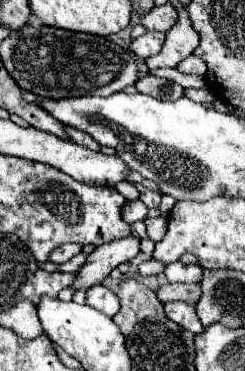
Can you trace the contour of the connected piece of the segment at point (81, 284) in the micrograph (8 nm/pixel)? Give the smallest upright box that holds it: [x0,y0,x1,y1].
[75,235,139,289]

